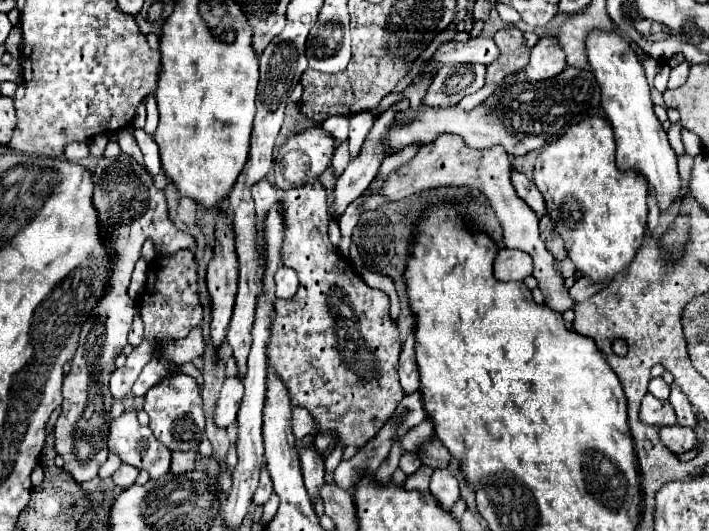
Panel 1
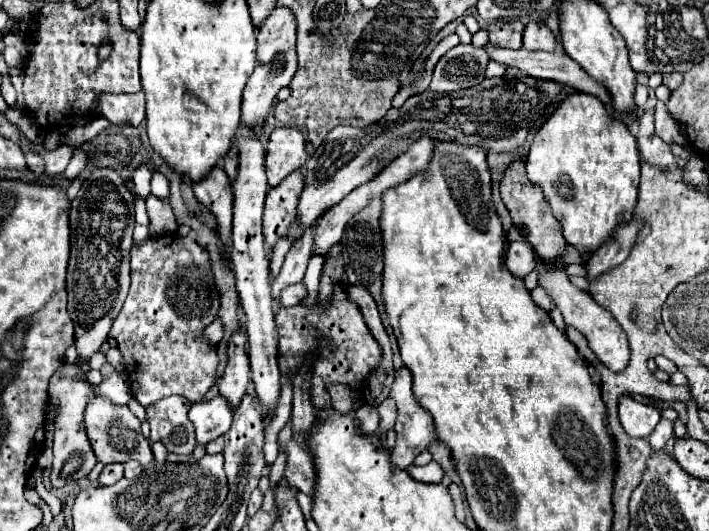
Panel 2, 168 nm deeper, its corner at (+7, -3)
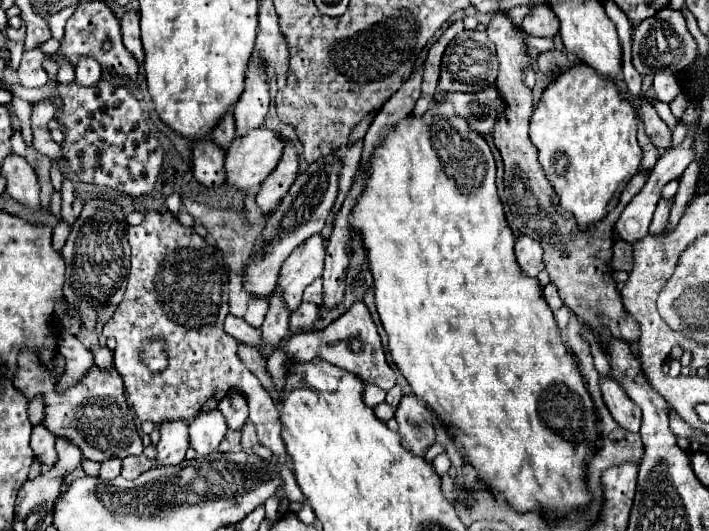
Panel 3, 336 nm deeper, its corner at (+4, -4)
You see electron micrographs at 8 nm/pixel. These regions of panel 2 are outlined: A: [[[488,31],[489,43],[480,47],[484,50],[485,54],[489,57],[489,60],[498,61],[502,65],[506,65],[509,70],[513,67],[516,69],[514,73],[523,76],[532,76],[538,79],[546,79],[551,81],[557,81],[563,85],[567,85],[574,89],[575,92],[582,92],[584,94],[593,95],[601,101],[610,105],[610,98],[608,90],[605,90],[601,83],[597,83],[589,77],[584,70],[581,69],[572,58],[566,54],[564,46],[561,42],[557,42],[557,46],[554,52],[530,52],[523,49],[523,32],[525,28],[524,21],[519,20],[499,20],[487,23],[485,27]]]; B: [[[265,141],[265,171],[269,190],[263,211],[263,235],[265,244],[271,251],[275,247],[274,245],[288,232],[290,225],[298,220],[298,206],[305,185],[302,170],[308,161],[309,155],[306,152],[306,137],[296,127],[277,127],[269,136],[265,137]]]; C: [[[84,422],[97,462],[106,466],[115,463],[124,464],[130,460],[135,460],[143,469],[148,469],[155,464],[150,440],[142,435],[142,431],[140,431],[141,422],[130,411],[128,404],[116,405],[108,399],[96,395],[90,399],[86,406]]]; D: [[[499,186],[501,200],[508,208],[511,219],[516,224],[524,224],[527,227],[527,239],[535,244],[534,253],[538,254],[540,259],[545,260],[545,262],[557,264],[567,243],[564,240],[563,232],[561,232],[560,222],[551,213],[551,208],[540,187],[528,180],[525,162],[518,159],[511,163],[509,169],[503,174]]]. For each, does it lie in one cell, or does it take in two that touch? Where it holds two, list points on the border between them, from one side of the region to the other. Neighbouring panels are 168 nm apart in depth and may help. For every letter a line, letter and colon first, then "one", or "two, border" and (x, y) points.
A: two, border (489, 43), (502, 45), (507, 48), (522, 49)
B: two, border (301, 171), (299, 169), (294, 170), (278, 185), (269, 188)
C: one
D: one

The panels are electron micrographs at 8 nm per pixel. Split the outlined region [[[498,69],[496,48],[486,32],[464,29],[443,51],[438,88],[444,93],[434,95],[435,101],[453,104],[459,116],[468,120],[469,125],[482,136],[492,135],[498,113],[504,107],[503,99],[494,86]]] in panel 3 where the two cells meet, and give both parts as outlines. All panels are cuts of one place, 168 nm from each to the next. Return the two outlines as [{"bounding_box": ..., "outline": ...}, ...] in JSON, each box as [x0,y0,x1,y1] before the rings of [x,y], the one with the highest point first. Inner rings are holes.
[{"bounding_box":[438,29,498,93],"outline":[[[464,29],[449,42],[443,51],[438,88],[444,93],[476,93],[494,85],[498,69],[496,48],[486,32]]]},{"bounding_box":[434,85,503,136],"outline":[[[494,85],[476,93],[449,92],[434,95],[437,102],[449,102],[459,116],[468,120],[482,136],[492,135],[497,125],[499,111],[503,110],[503,99]]]}]

